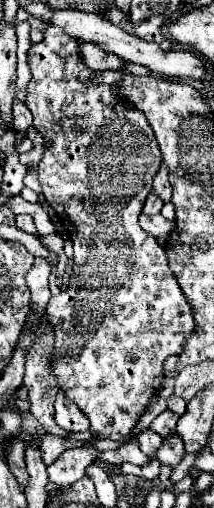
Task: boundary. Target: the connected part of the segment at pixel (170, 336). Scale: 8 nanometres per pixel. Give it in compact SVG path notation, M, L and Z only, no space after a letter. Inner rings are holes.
M49 25L43 41L27 51L27 63L33 79L27 87L25 105L33 113L33 127L45 141L51 141L39 163L39 183L75 247L75 265L69 285L61 295L51 297L47 305L49 323L55 325L57 359L53 361L53 373L59 379L59 389L87 415L91 431L95 433L89 445L61 453L61 457L47 467L49 481L57 485L73 485L85 475L83 469L95 461L97 439L127 439L149 399L161 389L163 361L183 351L187 335L195 329L195 319L191 315L191 305L187 305L187 297L183 297L183 291L169 269L165 247L137 223L143 201L151 191L153 177L163 163L149 121L141 111L129 107L127 99L115 95L111 85L91 81L99 71L91 71L91 67L83 63L79 41L55 25Z

